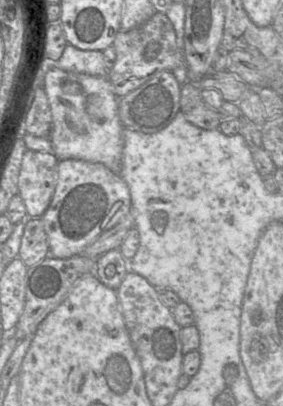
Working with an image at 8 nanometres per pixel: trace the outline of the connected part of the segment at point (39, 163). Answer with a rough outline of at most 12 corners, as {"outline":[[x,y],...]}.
{"outline":[[27,149],[18,177],[27,217],[41,218],[58,179],[54,153]]}

